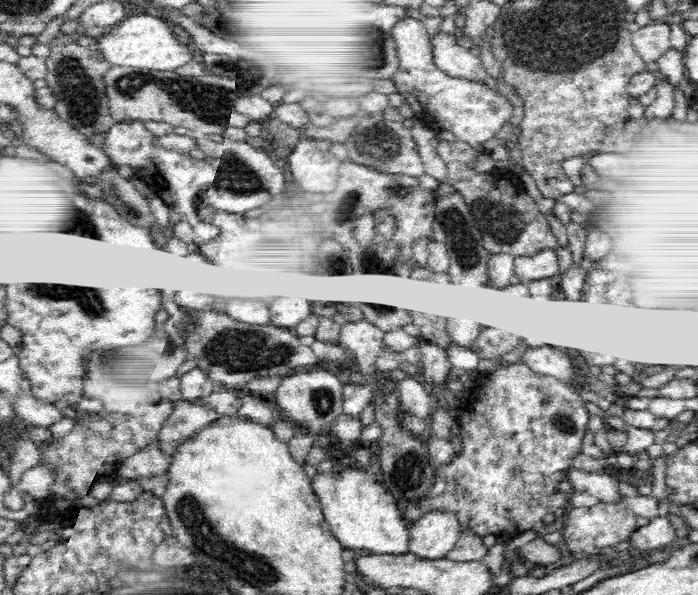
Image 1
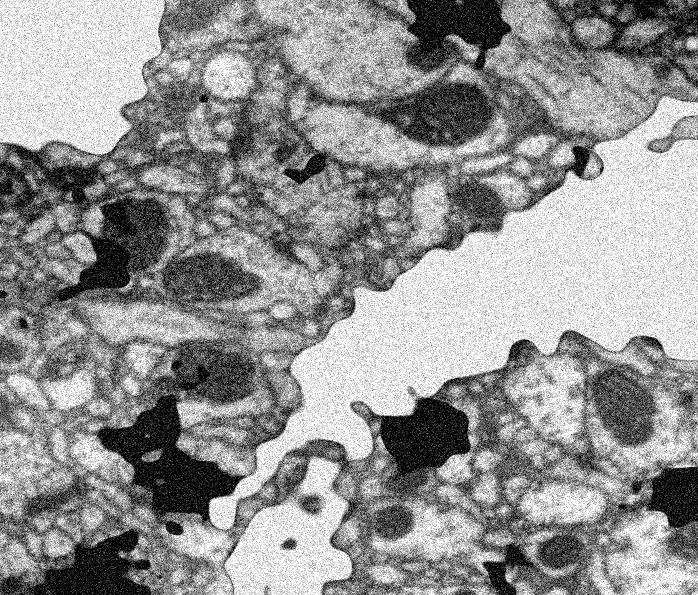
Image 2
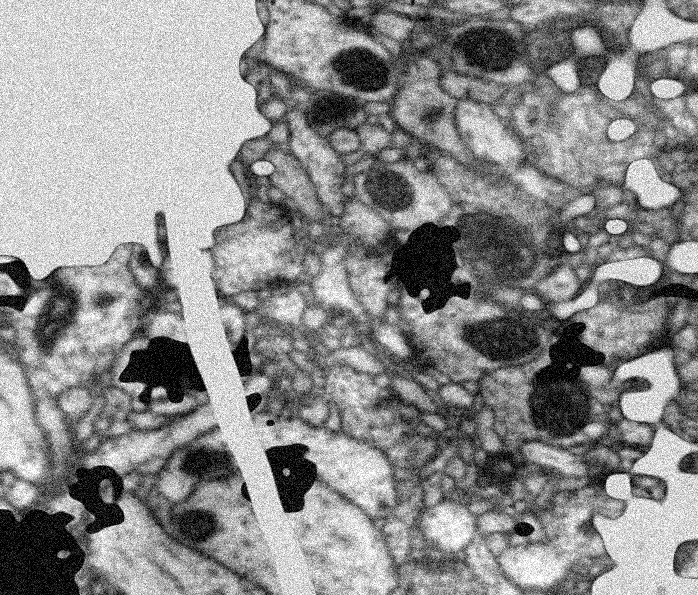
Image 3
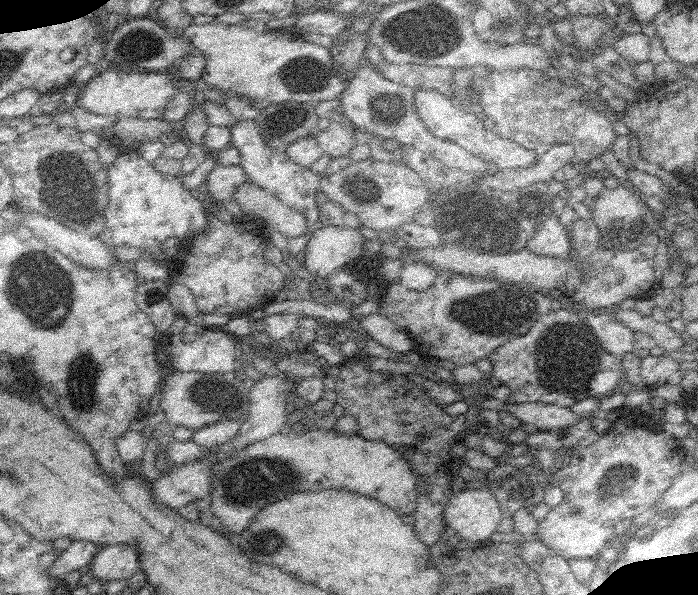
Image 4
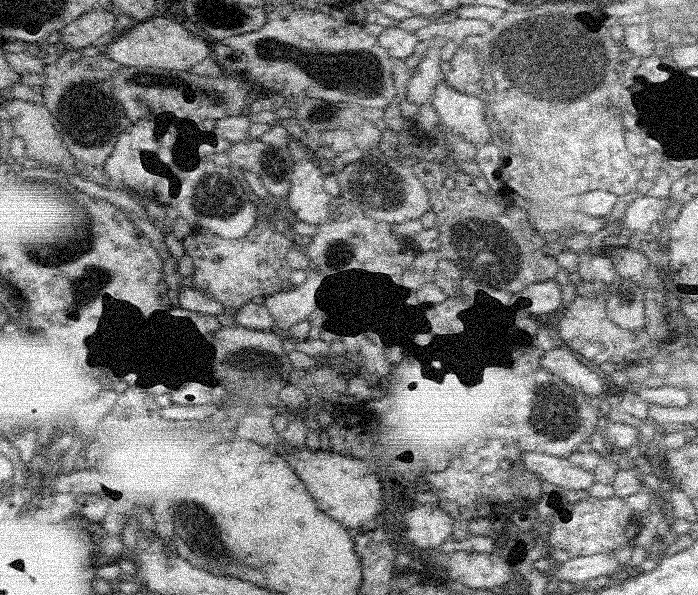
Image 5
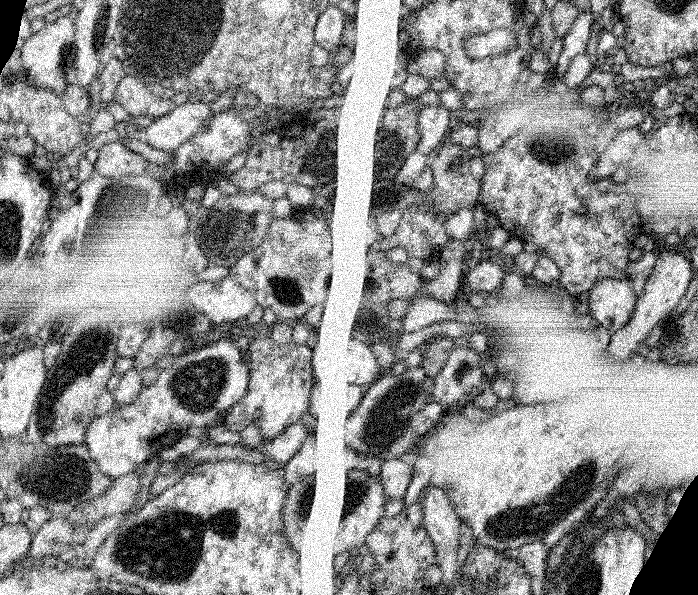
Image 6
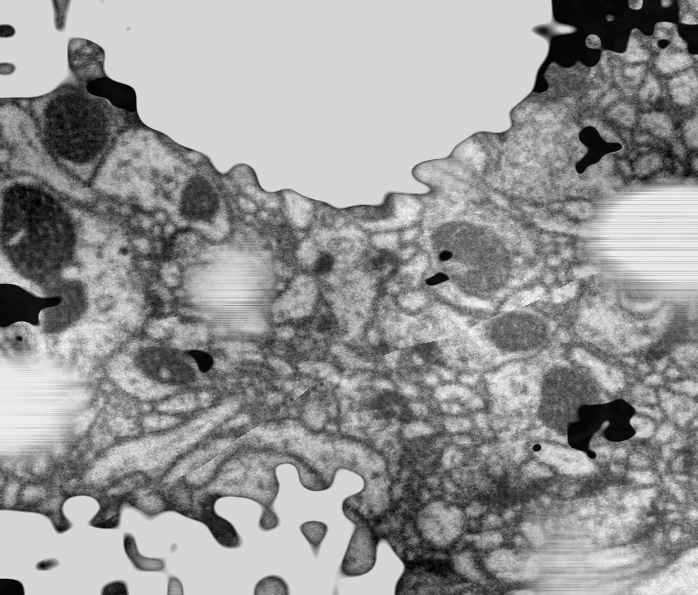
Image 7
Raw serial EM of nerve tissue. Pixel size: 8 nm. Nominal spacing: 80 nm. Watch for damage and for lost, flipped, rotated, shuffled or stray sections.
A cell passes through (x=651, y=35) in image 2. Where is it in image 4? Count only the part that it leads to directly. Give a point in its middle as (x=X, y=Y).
(x=82, y=553)

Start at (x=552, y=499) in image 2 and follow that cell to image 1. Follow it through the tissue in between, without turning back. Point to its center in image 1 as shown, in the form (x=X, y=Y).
(x=144, y=42)

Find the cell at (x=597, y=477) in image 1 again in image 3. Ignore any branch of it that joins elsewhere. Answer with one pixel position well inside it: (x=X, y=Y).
(x=554, y=460)

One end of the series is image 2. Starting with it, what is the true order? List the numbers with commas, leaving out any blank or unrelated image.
2, 4, 3, 7, 5, 6, 1

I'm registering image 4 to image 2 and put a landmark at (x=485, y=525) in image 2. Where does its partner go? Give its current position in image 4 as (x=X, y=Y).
(x=209, y=72)

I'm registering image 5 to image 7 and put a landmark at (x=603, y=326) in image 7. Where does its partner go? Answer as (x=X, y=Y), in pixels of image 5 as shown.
(x=588, y=334)

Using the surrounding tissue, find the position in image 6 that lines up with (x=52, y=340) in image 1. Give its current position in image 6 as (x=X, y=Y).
(x=240, y=570)

